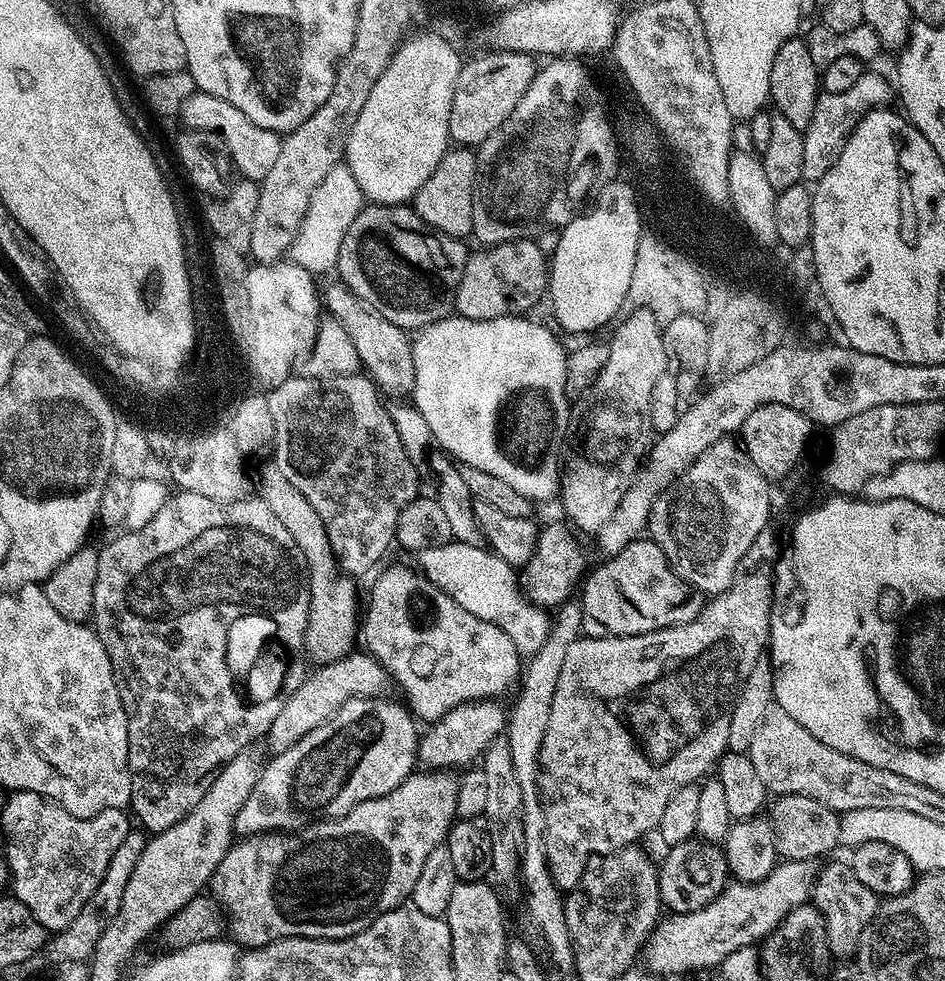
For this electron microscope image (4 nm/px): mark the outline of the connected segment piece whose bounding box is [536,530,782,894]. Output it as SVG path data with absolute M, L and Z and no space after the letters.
M765 530L762 534L758 534L758 538L754 538L754 542L750 546L750 550L746 550L746 554L742 554L742 558L738 562L734 573L734 582L729 583L728 587L723 592L713 595L711 599L705 603L704 609L690 622L679 624L678 626L670 626L663 628L657 632L643 632L637 636L584 636L576 640L574 646L570 646L570 650L566 650L566 662L562 662L562 674L558 674L558 686L554 690L554 703L550 705L550 722L546 722L546 738L542 738L542 746L540 747L540 773L536 779L536 785L540 788L540 799L544 805L544 849L546 850L546 858L548 859L548 869L554 878L554 882L559 886L561 893L567 894L571 892L574 886L578 886L578 882L582 878L582 874L586 870L588 861L593 856L605 856L611 852L616 852L619 848L627 848L635 845L639 836L644 836L647 832L655 833L660 826L662 813L666 810L666 802L670 802L670 798L678 790L682 790L682 786L687 784L695 784L708 771L713 771L714 765L724 755L728 747L728 735L730 734L730 714L732 713L732 703L736 701L736 695L740 692L740 683L746 678L746 674L750 674L750 670L754 670L754 666L762 659L763 650L765 651L768 644L768 631L770 630L770 618L772 617L772 588L776 585L776 561L780 559L782 544L776 541L776 536L772 530Z

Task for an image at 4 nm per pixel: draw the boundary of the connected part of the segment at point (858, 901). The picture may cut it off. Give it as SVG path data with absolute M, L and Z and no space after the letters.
M836 860L819 869L816 881L812 884L810 902L822 914L828 939L828 951L833 957L848 956L855 953L860 935L864 933L864 927L874 918L878 907L878 898L874 890L868 886L862 886L858 878L854 878L854 870L851 863Z

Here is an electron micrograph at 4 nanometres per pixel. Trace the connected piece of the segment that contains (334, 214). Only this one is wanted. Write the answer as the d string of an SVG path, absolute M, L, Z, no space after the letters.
M347 163L336 164L334 170L322 178L322 186L318 186L310 198L306 218L302 218L302 226L290 249L291 263L313 274L331 273L338 262L338 250L342 250L342 238L346 238L346 230L350 230L350 222L354 222L365 207L362 190L358 182L354 182L354 174L350 174Z

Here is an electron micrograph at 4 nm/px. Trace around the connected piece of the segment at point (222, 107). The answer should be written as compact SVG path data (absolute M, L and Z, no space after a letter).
M195 91L184 104L183 118L188 128L216 132L221 136L230 150L235 171L243 179L257 182L264 180L266 174L270 174L274 161L278 159L278 150L282 139L281 133L271 132L262 126L254 126L254 122L250 122L250 118L246 118L246 114L242 114L242 110L230 106L230 102L226 102L214 94Z

